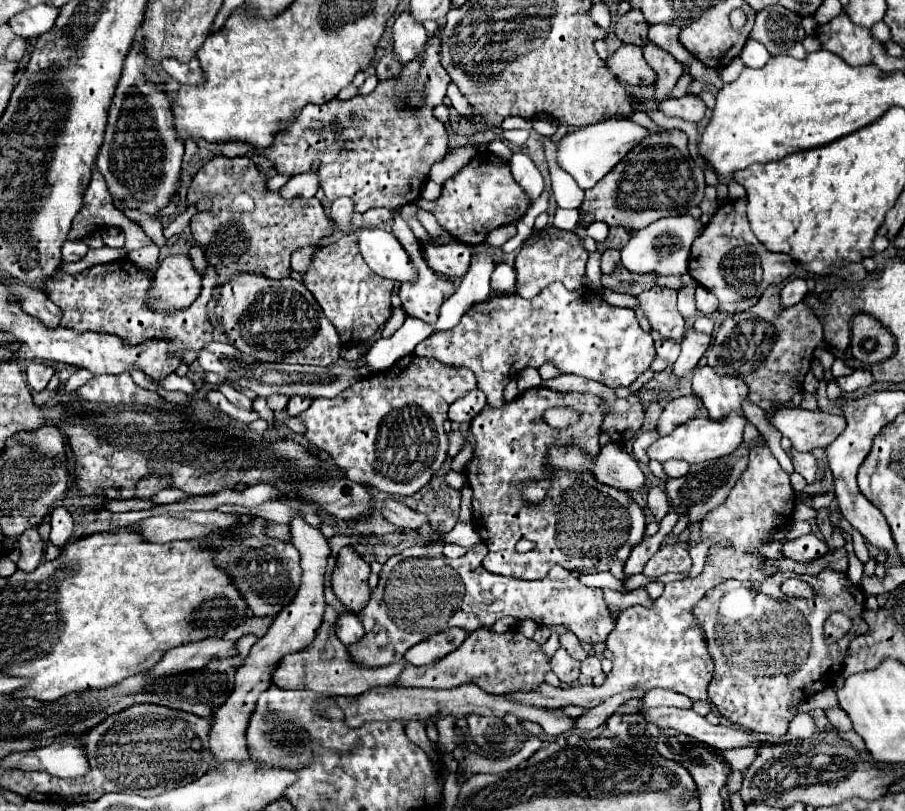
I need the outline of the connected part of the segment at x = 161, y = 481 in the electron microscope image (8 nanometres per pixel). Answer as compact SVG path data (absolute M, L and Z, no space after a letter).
M151 475L151 477L145 477L143 481L139 481L135 497L137 499L151 499L157 491L161 491L165 487L169 487L167 485L167 477L155 477L155 475Z

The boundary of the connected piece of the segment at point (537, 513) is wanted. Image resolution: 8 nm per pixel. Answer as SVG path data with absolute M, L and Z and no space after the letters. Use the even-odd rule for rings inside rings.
M535 387L535 389L527 389L527 393L521 393L517 399L505 403L499 409L485 407L471 421L471 431L477 439L477 451L467 465L467 479L473 489L473 525L475 531L481 535L483 543L489 547L489 553L483 561L487 571L515 579L543 579L553 565L561 565L567 571L577 571L577 573L609 571L613 577L621 581L625 579L623 573L625 561L631 549L645 535L645 515L641 507L625 491L601 485L595 477L589 477L591 473L567 473L545 465L547 449L553 443L579 443L579 447L583 447L587 453L595 453L595 451L599 453L599 433L601 433L603 417L607 413L609 413L609 405L601 397L583 395L583 393L559 393L545 387ZM549 407L573 407L581 413L581 419L575 425L569 425L567 429L555 431L543 421L543 411ZM527 477L551 479L549 495L537 507L529 507L527 503L523 503L521 489ZM519 539L529 539L535 543L535 547L529 553L519 553L515 549Z

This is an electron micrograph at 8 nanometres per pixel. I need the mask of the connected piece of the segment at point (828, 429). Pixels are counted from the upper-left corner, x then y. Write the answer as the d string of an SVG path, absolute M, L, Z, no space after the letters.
M783 407L775 413L771 423L789 437L797 451L813 451L817 447L831 445L845 429L845 419L841 415L805 411L801 407Z

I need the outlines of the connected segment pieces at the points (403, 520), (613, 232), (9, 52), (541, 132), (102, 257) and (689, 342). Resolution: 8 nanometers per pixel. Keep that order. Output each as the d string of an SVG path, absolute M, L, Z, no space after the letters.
M397 501L383 503L383 517L393 525L397 525L401 529L411 529L411 531L419 531L423 525L429 523L429 517L425 513L413 511Z
M611 227L607 239L605 239L603 243L597 243L597 251L599 251L599 253L603 253L603 251L607 251L607 249L617 249L617 251L621 251L623 245L627 243L627 239L631 239L634 233L634 231L626 228Z
M17 37L7 49L5 49L5 53L3 53L3 57L7 59L7 61L15 61L17 65L19 65L19 69L23 69L25 67L25 55L29 55L29 41L27 39L23 39L23 37Z
M537 117L533 119L533 131L539 137L553 137L557 133L557 121L553 121L551 117Z
M101 247L101 249L91 249L87 253L85 259L77 261L77 263L63 263L61 269L63 271L85 271L87 267L93 267L93 265L103 265L103 263L113 263L113 261L119 261L119 259L125 259L127 257L127 249L107 249L107 247Z
M687 333L687 337L683 337L680 342L681 352L677 363L673 365L675 375L688 375L694 371L697 366L697 361L701 359L701 355L707 349L709 335L703 333Z

